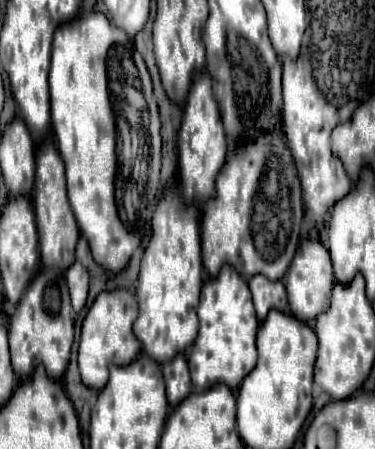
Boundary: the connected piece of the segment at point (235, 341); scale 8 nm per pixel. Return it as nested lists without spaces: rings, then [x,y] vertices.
[[[226,263],[218,277],[210,277],[204,283],[198,305],[198,319],[198,337],[188,349],[188,365],[194,389],[204,391],[214,383],[226,383],[230,389],[236,389],[256,365],[254,341],[258,317],[248,285],[232,265]]]

